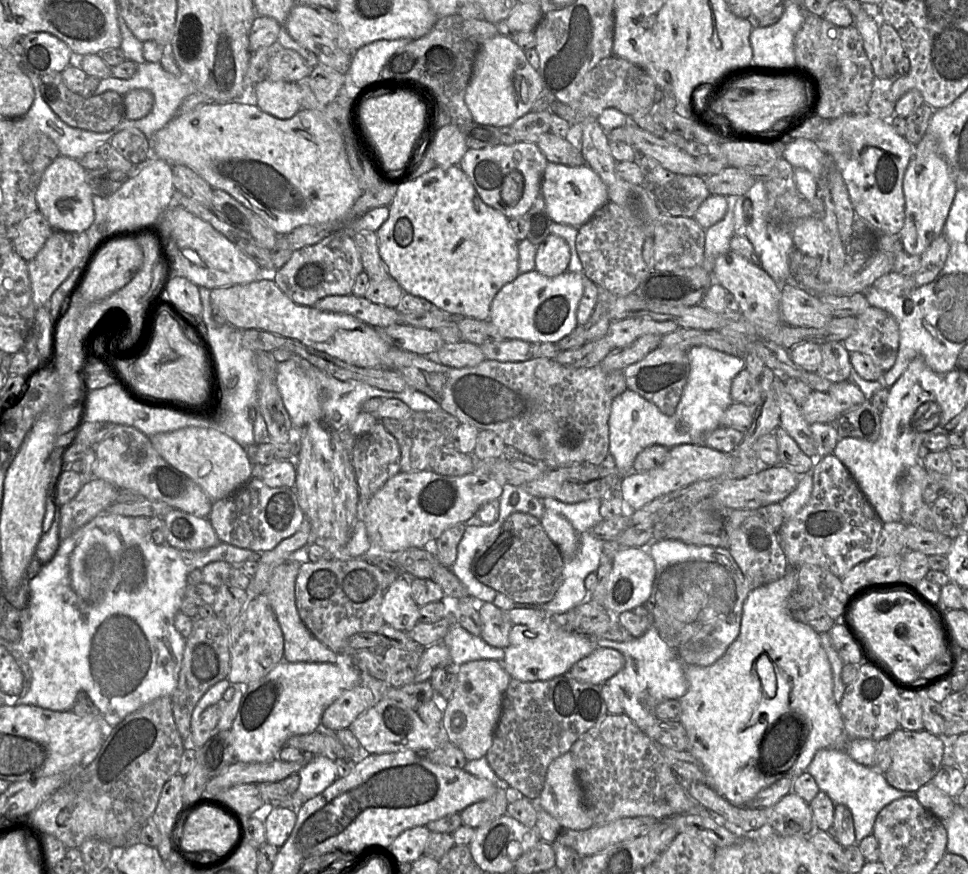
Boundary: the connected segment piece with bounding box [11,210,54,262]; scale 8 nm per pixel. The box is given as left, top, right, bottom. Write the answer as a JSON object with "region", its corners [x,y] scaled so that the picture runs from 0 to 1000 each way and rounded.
{"region":[[[39,240],[26,249],[19,261],[19,269],[11,275],[14,286],[26,299],[34,296],[56,263]]]}

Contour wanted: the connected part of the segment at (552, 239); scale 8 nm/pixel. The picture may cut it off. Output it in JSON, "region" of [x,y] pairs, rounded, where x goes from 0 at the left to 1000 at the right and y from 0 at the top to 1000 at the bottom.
{"region":[[[568,268],[555,281],[553,309],[563,316],[573,317],[587,309],[589,296],[586,277],[576,269]]]}

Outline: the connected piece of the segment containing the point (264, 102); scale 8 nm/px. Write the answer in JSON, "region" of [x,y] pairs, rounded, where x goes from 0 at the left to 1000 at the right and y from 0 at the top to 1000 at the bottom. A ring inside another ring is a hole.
{"region":[[[275,89],[261,101],[260,113],[258,118],[288,136],[300,136],[312,125],[312,105],[305,94]]]}

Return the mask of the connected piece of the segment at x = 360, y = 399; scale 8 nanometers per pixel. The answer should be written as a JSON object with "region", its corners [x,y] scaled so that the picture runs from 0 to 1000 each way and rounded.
{"region":[[[308,406],[286,416],[285,439],[305,494],[311,493],[322,483],[339,486],[349,493],[358,517],[363,521],[363,527],[368,501],[363,497],[361,486],[374,470],[373,465],[378,458],[387,454],[413,457],[430,471],[457,468],[449,458],[432,446],[420,444],[414,449],[406,449],[372,436],[353,436],[334,426]]]}

